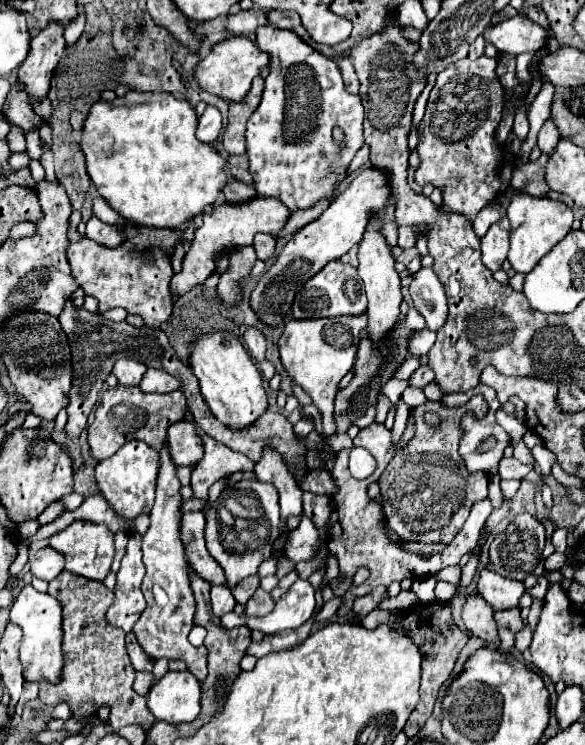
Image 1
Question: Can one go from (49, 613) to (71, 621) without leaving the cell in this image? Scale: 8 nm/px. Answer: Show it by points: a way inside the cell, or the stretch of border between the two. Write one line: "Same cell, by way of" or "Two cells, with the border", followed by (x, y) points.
Two cells, with the border (61, 675), (61, 671), (63, 668), (63, 652), (61, 649), (63, 636), (62, 607), (58, 600), (52, 598), (52, 596), (50, 596), (47, 593)

